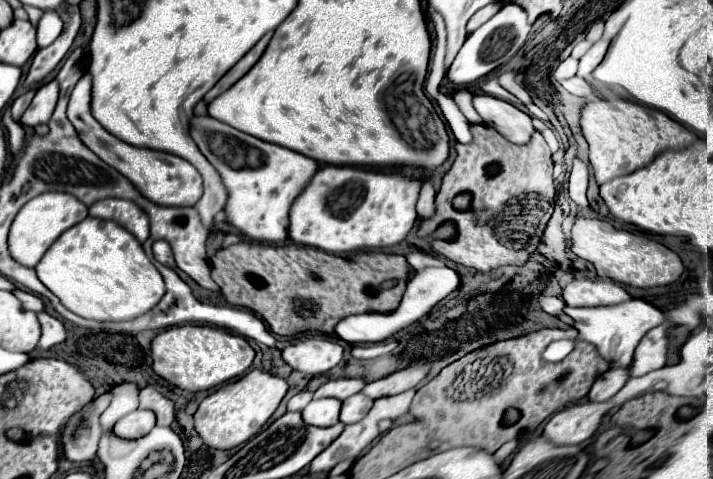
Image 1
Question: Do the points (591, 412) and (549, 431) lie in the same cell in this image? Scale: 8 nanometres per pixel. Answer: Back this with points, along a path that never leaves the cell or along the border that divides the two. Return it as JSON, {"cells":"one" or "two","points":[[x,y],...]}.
{"cells":"one","points":[[572,420]]}

